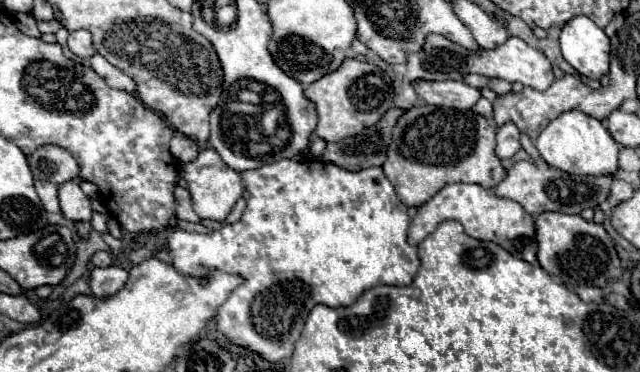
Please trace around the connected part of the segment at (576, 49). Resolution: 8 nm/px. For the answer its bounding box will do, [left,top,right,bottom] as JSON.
[559,16,609,80]

